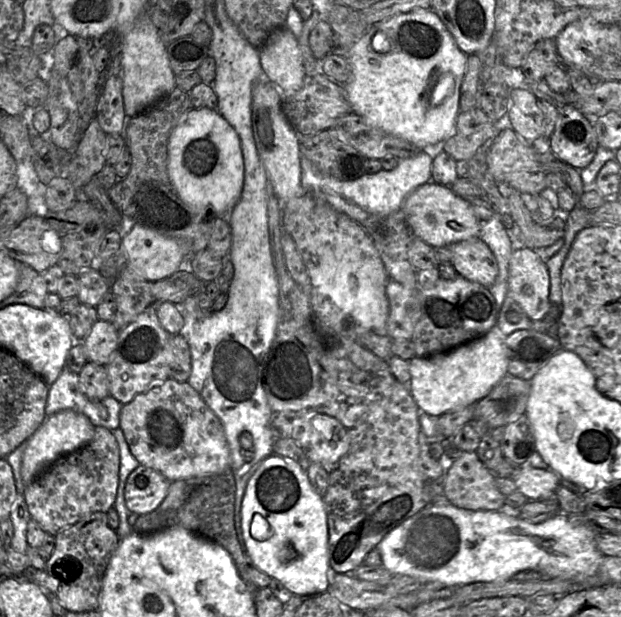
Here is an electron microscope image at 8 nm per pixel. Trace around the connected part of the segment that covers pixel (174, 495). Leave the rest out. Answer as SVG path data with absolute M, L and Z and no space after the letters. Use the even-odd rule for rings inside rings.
M232 469L220 473L211 473L203 476L175 480L171 482L166 497L155 510L149 513L135 516L132 530L134 533L137 534L146 534L154 530L161 531L172 527L183 527L206 539L209 539L215 543L220 544L232 556L240 577L242 578L248 589L254 594L254 599L255 599L256 590L259 588L256 588L249 579L249 576L245 568L245 559L242 554L242 548L238 541L235 529L235 522L234 522L235 490L236 490L235 477Z

